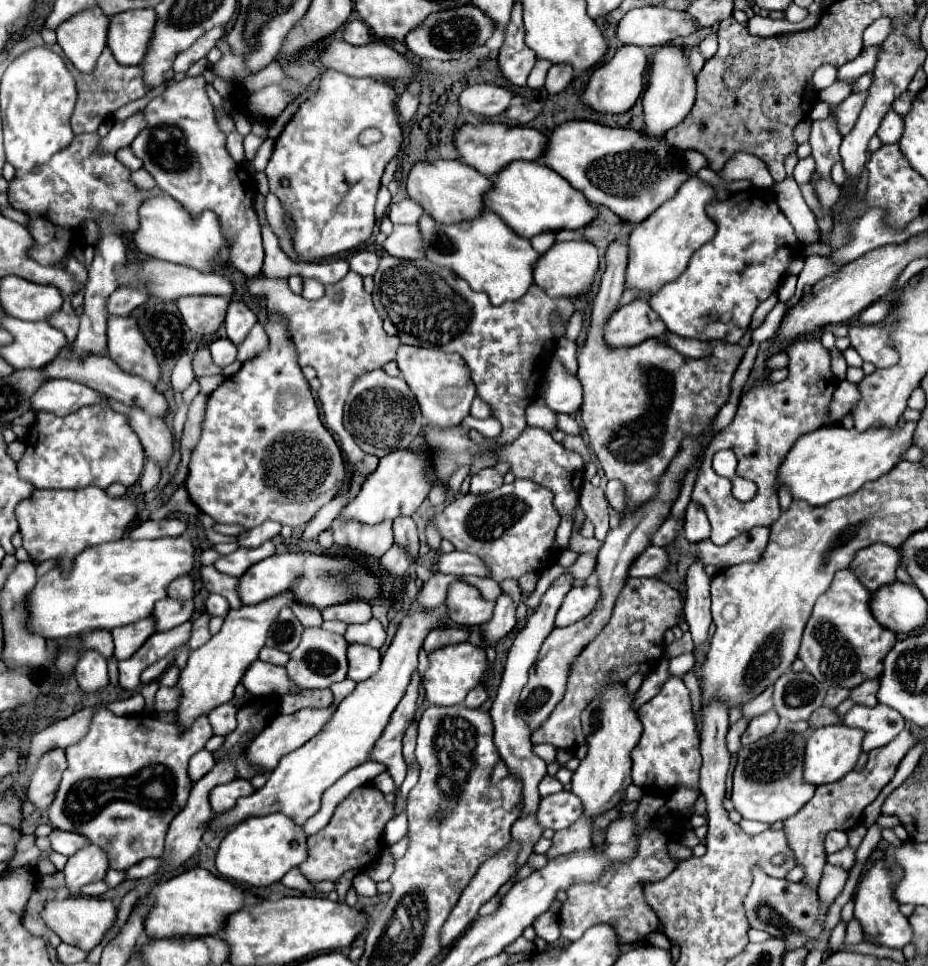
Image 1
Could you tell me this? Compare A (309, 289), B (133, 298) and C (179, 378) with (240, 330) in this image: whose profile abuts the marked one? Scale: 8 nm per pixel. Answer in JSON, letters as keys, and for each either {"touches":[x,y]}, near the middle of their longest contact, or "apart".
{"A":"apart","B":"apart","C":"apart"}

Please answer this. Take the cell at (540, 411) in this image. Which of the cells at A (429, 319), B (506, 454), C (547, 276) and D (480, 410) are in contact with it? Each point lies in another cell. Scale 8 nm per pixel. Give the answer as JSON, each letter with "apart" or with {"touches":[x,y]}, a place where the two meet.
{"A":{"touches":[525,410]},"B":{"touches":[539,427]},"C":"apart","D":"apart"}

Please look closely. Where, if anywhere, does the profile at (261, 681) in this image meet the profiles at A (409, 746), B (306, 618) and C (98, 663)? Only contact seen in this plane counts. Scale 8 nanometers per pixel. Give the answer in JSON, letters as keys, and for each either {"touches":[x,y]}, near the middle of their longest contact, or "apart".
{"A":"apart","B":"apart","C":"apart"}

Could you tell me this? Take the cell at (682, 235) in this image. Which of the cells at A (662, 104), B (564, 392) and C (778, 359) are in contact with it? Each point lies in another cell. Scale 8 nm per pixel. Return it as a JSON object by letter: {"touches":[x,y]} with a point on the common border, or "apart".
{"A":"apart","B":"apart","C":"apart"}

